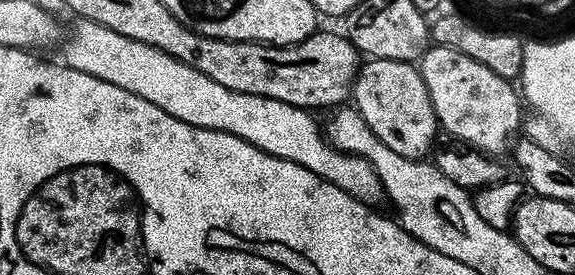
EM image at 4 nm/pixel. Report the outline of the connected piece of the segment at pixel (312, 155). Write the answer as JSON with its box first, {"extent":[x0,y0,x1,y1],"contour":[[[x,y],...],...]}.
{"extent":[60,19,386,207],"contour":[[[82,19],[73,22],[73,30],[70,33],[68,30],[60,46],[64,64],[69,68],[95,75],[95,79],[103,79],[103,83],[115,83],[115,87],[123,87],[123,91],[131,91],[131,95],[155,103],[155,107],[183,123],[191,123],[191,127],[223,131],[247,143],[256,143],[267,155],[299,163],[299,167],[307,167],[307,171],[319,175],[319,179],[339,187],[339,191],[347,191],[347,195],[359,203],[377,207],[380,201],[386,200],[383,183],[371,163],[359,155],[336,149],[310,110],[263,95],[233,91],[215,83],[195,67],[165,54],[159,47],[137,42],[97,22]]]}

